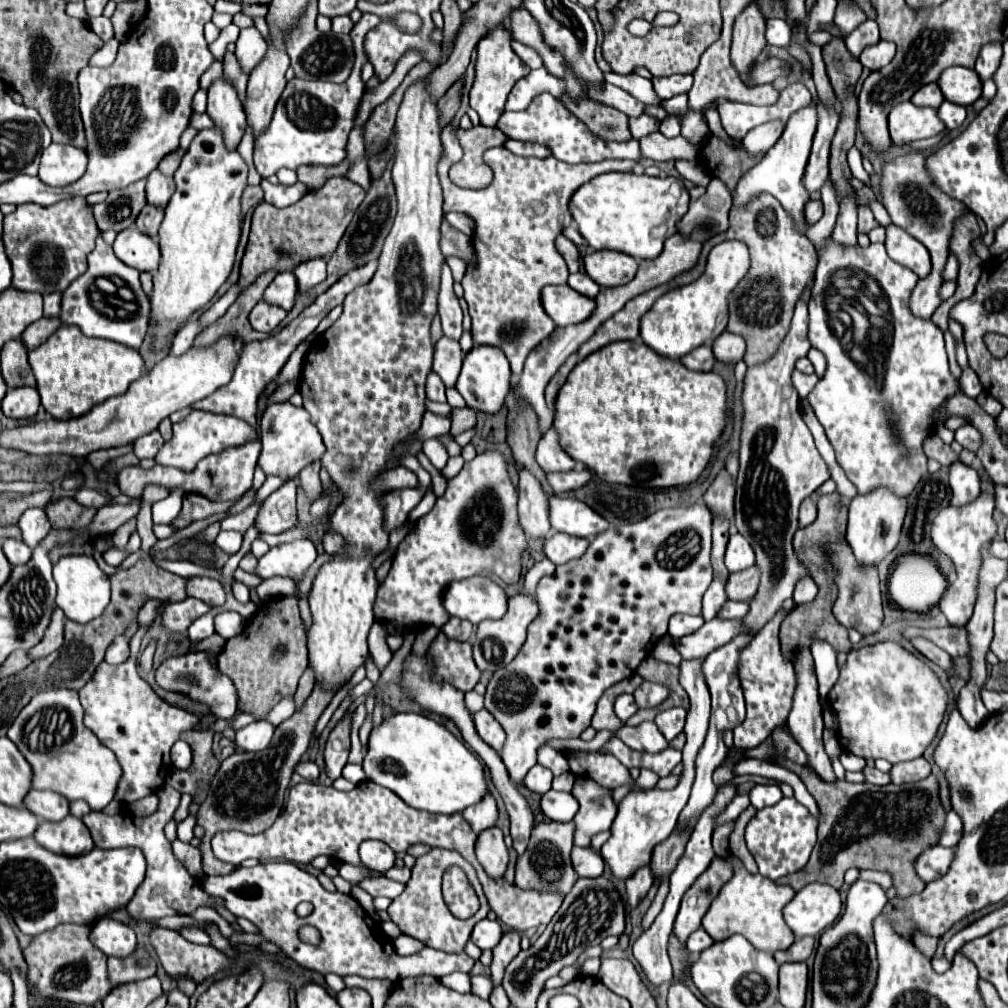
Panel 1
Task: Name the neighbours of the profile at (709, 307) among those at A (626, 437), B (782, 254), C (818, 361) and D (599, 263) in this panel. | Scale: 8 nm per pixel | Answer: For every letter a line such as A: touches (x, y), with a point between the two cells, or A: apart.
A: touches (656, 351)
B: touches (740, 280)
C: apart
D: apart

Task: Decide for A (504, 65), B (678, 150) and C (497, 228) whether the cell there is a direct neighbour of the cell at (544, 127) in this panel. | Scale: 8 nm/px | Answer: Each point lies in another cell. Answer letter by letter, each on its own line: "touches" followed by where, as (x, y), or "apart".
A: touches (498, 118)
B: touches (639, 150)
C: touches (593, 162)

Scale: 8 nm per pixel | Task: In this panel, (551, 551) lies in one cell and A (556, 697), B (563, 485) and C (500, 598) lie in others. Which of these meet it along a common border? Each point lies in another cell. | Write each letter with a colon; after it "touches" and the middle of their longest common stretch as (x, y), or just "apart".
A: touches (577, 557)
B: apart
C: apart

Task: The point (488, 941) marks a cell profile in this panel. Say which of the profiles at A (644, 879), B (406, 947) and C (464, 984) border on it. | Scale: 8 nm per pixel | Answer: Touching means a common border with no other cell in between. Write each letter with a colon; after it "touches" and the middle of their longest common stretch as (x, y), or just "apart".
A: apart
B: apart
C: apart

